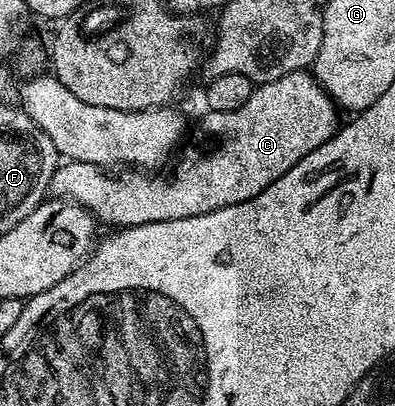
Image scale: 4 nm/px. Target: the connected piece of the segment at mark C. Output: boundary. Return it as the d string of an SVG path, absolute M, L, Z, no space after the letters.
M297 69L288 75L284 75L275 81L263 81L255 84L252 95L248 95L248 100L240 107L236 107L236 111L209 111L205 114L202 125L206 128L206 133L210 137L214 137L214 141L218 146L206 154L198 145L190 145L186 150L183 148L177 154L174 165L174 177L158 177L162 175L151 175L146 171L122 171L119 177L109 177L107 170L101 165L93 165L92 163L84 163L83 161L67 160L65 163L59 164L56 172L50 180L49 192L58 199L64 201L75 201L78 205L82 205L91 213L99 222L104 221L110 227L125 227L128 225L143 225L144 223L152 223L153 221L171 221L172 219L184 219L185 217L195 217L196 215L204 215L211 213L217 209L223 209L229 205L236 203L244 203L248 199L252 199L256 195L260 195L260 191L264 191L264 187L268 187L272 183L276 183L276 179L280 179L280 175L284 175L284 171L292 171L292 167L296 167L296 163L300 163L300 159L304 159L304 155L308 155L308 151L316 151L316 147L320 147L320 143L324 143L333 133L337 133L340 128L340 110L335 105L334 100L326 94L324 87L314 78L313 72Z

